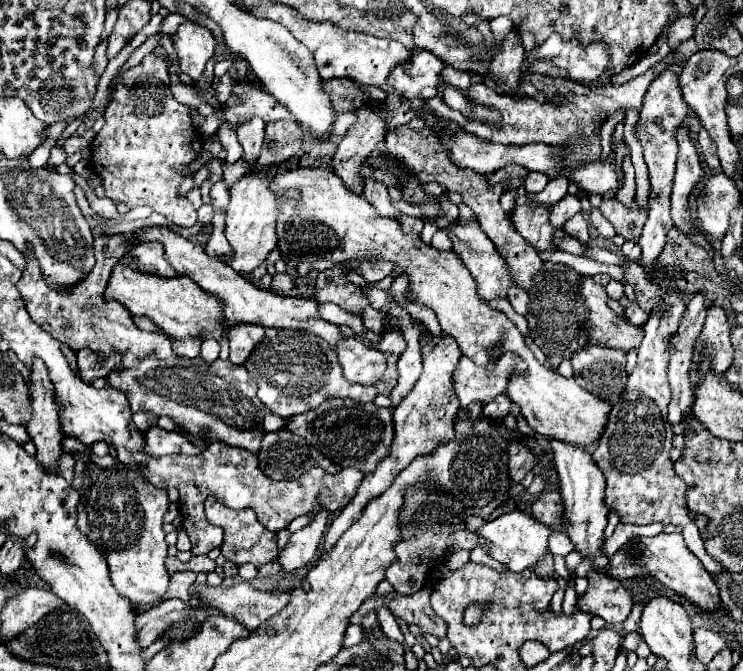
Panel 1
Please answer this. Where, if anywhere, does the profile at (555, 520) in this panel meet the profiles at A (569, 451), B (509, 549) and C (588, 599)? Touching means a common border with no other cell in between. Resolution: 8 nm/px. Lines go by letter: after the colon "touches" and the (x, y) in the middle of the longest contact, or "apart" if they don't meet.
A: touches (562, 501)
B: touches (539, 520)
C: apart

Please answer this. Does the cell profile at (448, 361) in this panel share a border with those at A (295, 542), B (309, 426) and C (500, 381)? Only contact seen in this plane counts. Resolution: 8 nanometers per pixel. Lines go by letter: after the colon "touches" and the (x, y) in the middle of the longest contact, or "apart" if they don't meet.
A: touches (326, 528)
B: touches (390, 447)
C: touches (453, 382)

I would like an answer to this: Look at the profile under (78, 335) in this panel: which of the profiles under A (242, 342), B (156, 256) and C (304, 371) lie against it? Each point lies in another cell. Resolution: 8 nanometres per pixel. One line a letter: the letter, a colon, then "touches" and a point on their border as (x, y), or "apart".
A: touches (234, 363)
B: touches (128, 251)
C: touches (256, 385)

